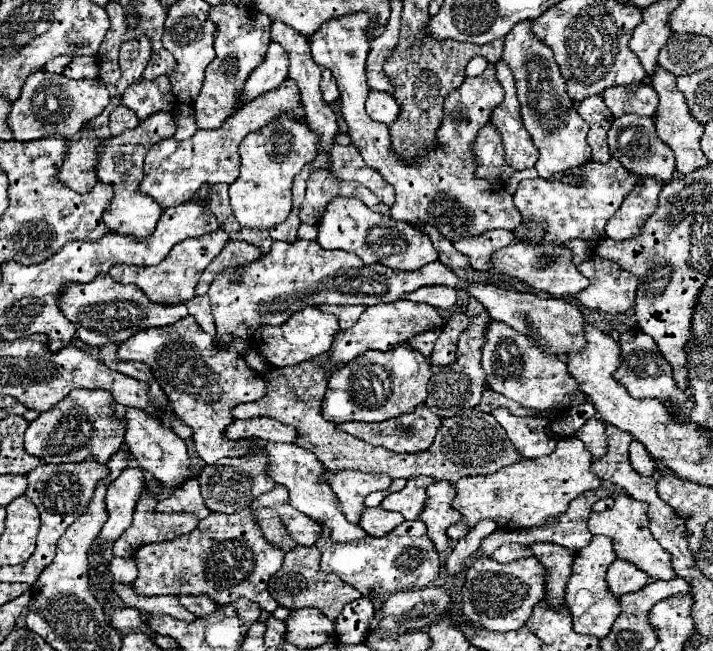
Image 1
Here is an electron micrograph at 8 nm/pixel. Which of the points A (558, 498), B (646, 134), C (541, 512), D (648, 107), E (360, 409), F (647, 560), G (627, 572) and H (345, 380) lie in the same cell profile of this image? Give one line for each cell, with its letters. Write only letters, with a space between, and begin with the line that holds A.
A C
B
D
E H
F
G

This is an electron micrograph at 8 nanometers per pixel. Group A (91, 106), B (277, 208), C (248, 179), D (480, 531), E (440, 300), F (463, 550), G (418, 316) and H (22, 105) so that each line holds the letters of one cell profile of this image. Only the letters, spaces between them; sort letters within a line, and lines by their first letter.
A H
B C
D F
E
G

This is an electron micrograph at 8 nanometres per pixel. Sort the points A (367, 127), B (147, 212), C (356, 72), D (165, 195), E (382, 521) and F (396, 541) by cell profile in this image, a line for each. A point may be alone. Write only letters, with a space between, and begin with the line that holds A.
A C
B
D
E
F

